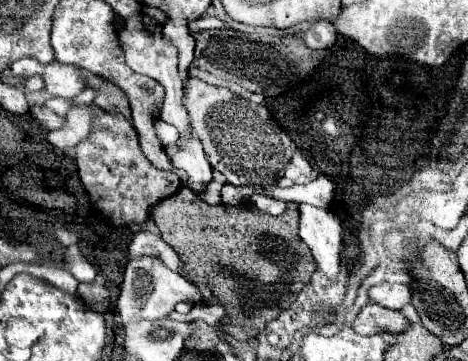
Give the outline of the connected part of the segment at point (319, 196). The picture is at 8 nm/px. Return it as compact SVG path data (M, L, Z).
M318 176L314 182L310 184L302 184L302 186L290 186L290 188L280 188L280 186L266 186L264 188L274 200L282 200L282 202L306 202L312 206L320 206L320 208L328 208L330 200L332 200L332 182L326 176Z

